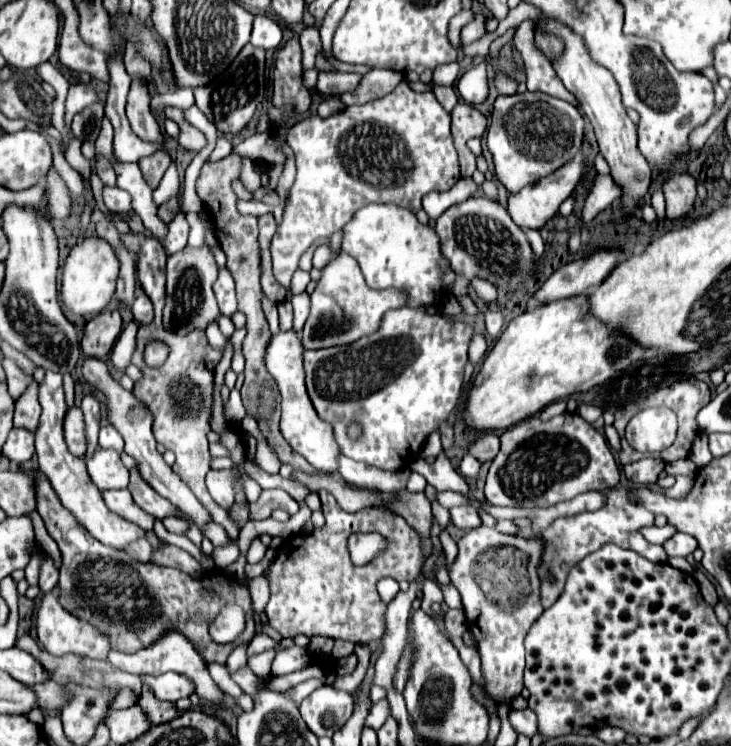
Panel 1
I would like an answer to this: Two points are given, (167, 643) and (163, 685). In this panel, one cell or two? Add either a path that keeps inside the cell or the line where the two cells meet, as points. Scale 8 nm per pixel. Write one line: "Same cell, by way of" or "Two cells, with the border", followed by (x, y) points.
Two cells, with the border (141, 677), (143, 675), (158, 677), (168, 672), (175, 672), (180, 676), (188, 677), (188, 680), (192, 681), (194, 692)

